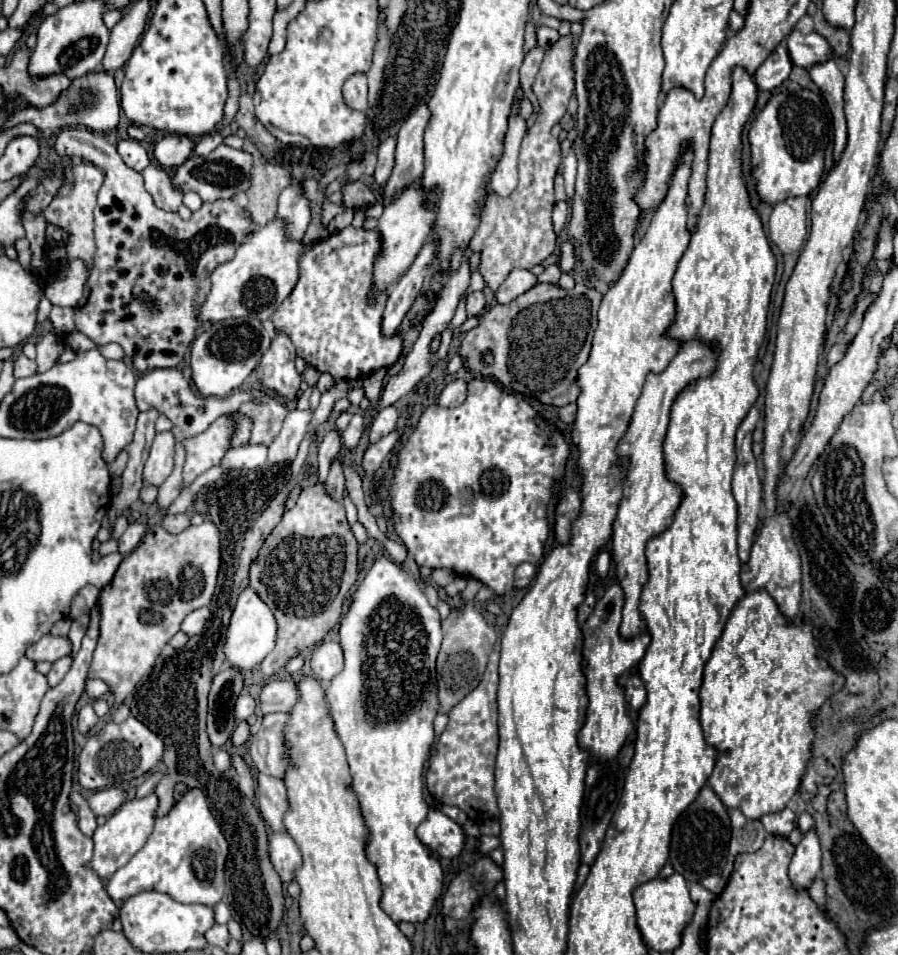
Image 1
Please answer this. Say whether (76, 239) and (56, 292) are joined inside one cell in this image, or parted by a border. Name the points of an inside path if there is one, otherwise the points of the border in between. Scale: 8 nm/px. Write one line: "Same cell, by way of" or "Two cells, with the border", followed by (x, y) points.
Two cells, with the border (43, 286), (47, 282), (51, 282), (54, 277), (60, 277), (64, 273), (64, 269), (72, 261), (82, 260), (88, 271)

